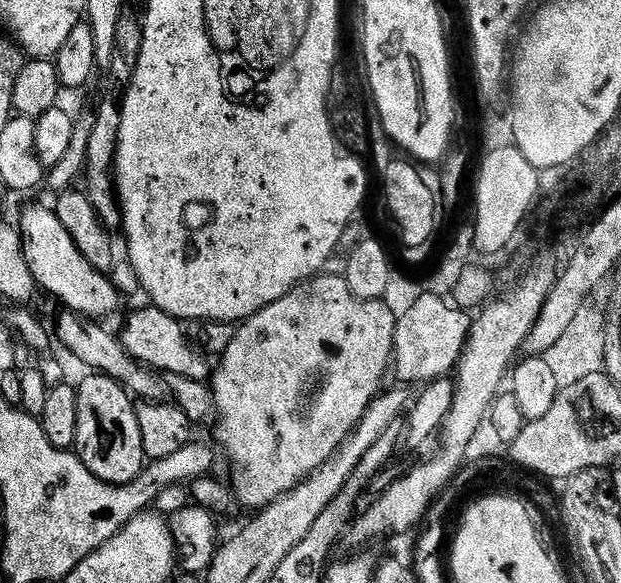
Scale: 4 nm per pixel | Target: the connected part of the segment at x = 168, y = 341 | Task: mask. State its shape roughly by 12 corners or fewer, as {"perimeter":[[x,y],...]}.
{"perimeter":[[148,307],[120,330],[123,347],[158,374],[208,382],[211,361],[185,326]]}

